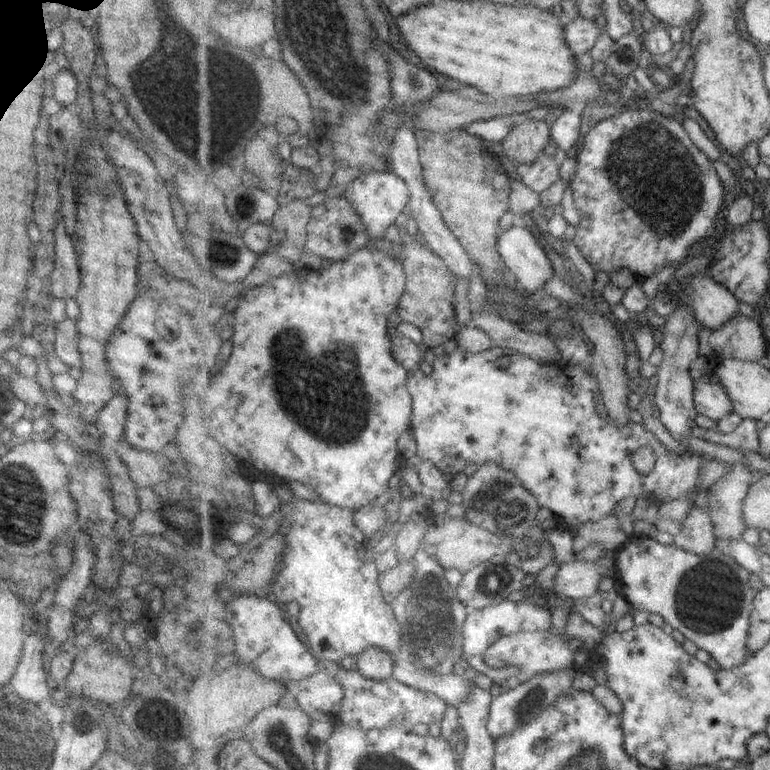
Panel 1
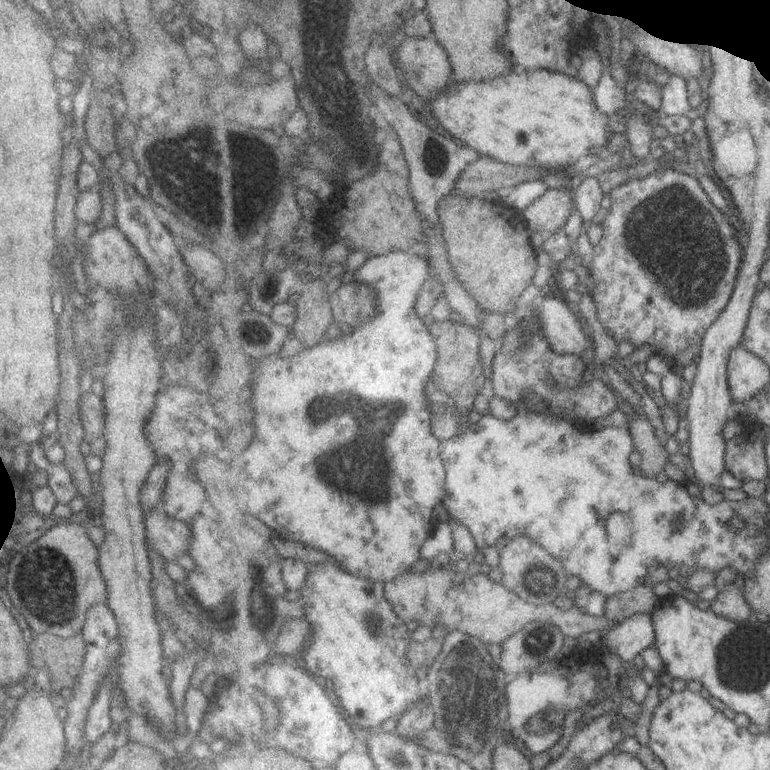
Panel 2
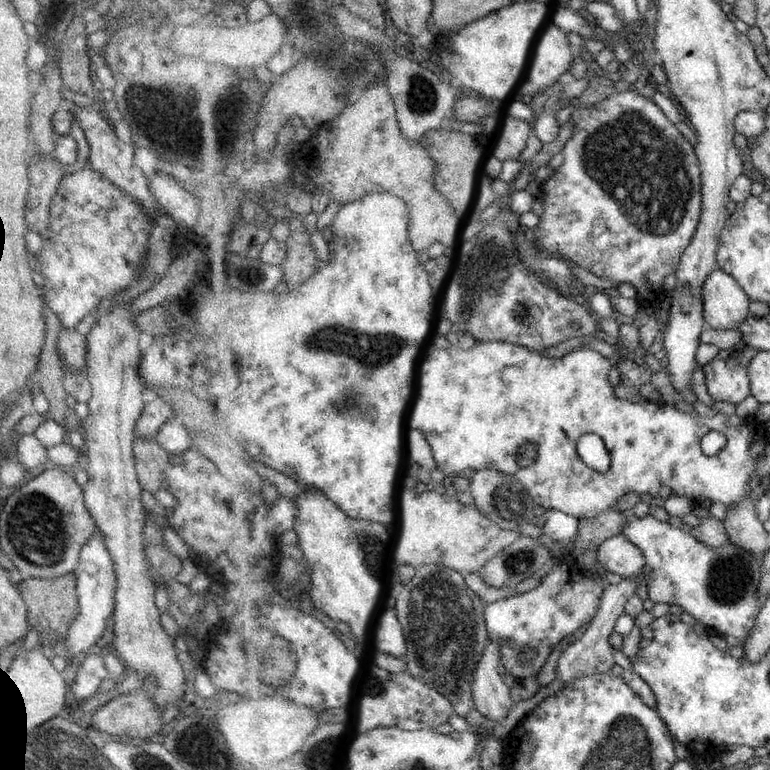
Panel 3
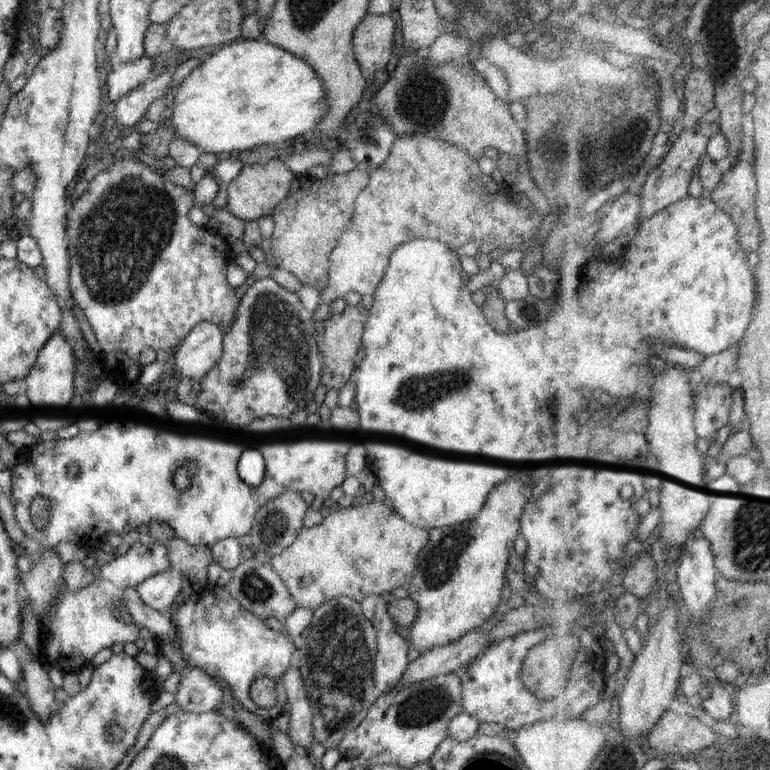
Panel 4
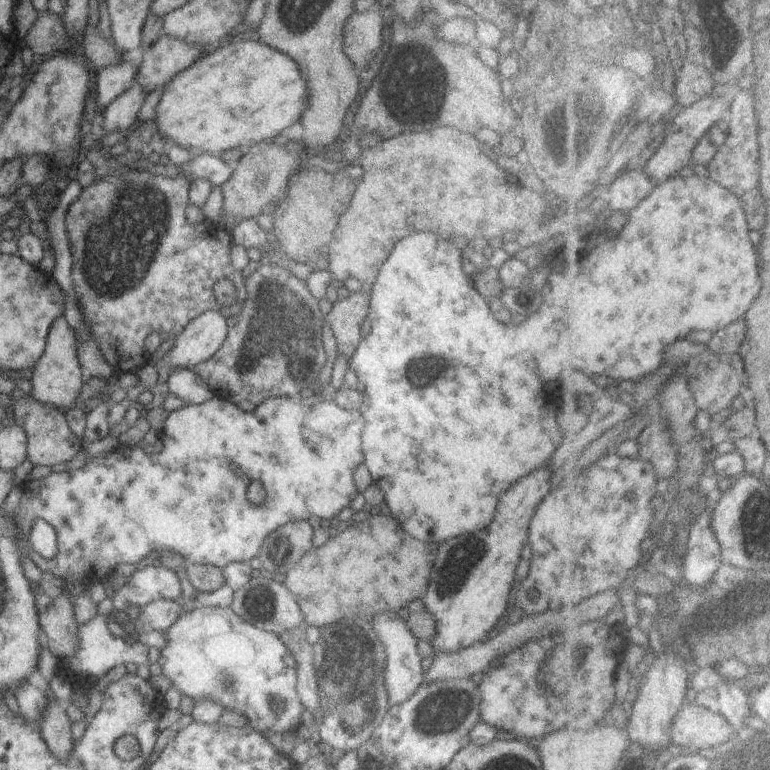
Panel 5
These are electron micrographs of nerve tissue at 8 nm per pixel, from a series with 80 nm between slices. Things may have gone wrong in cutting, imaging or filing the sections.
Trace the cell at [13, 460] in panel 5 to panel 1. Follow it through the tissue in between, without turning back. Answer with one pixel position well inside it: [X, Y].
[754, 392]

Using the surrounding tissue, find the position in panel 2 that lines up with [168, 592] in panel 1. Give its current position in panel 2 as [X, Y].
[206, 671]

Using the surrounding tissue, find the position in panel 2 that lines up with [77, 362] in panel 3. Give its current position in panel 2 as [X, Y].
[93, 417]

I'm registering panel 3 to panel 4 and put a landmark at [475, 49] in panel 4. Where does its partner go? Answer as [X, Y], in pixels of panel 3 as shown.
[305, 15]

